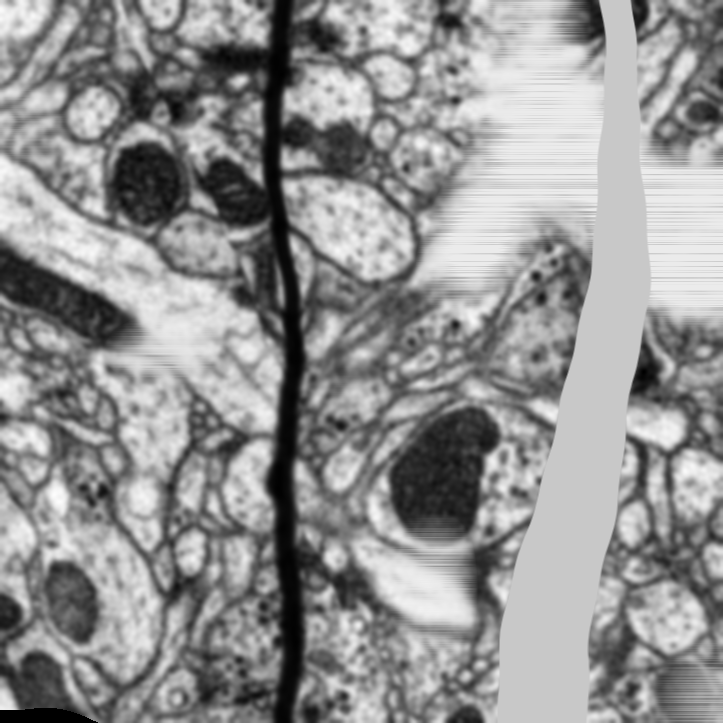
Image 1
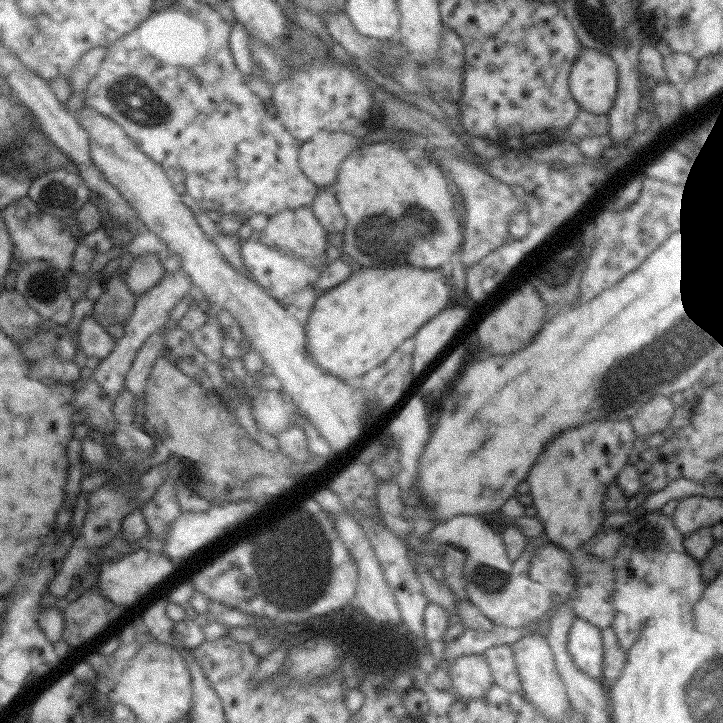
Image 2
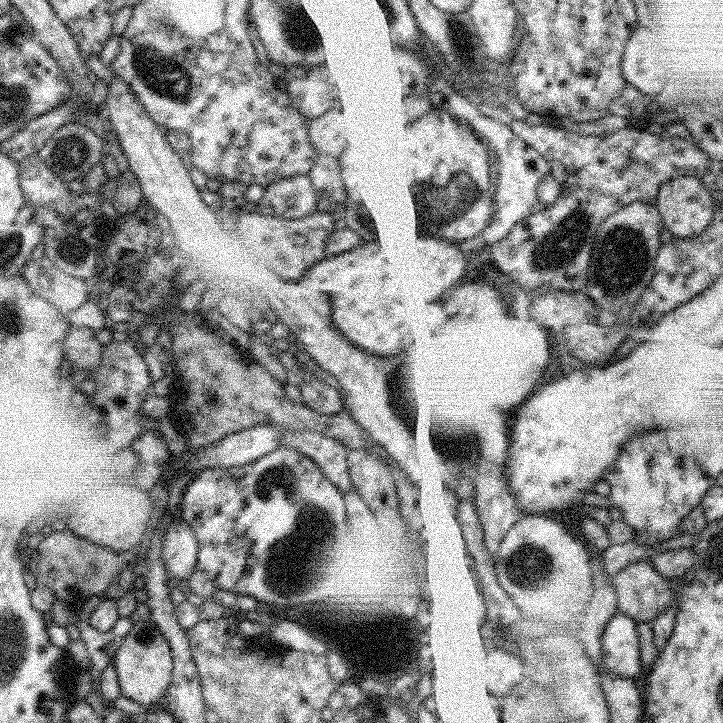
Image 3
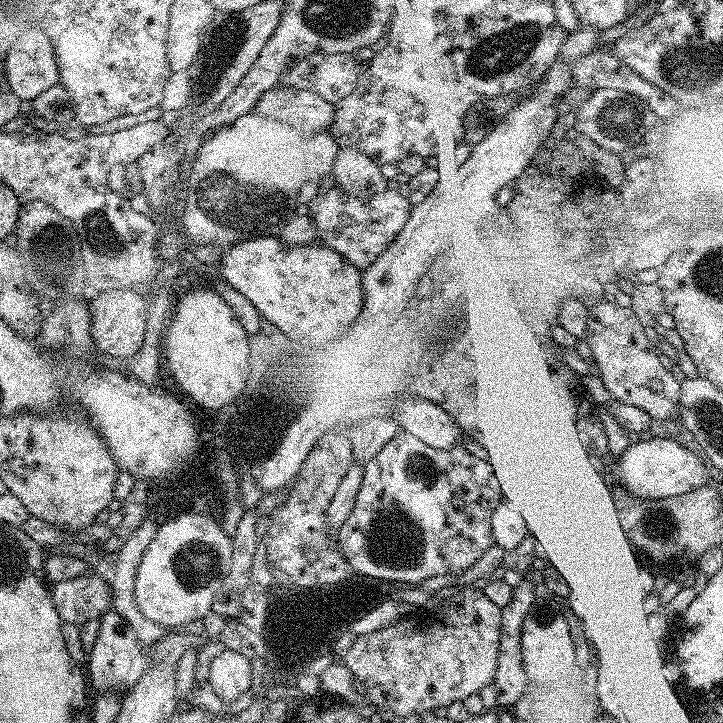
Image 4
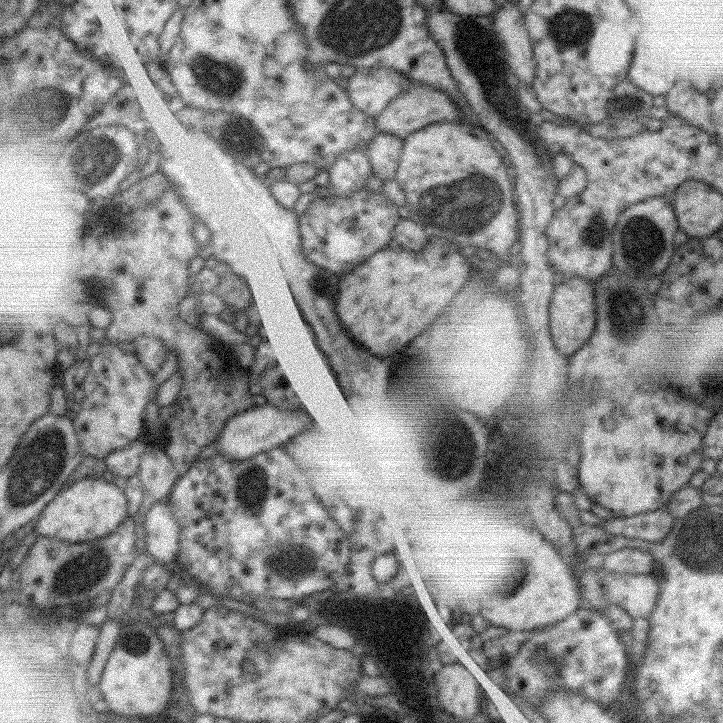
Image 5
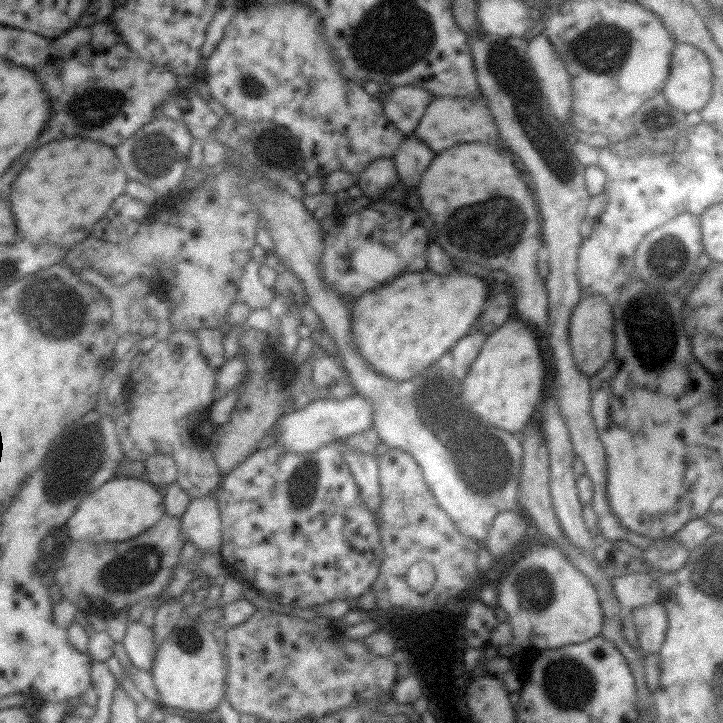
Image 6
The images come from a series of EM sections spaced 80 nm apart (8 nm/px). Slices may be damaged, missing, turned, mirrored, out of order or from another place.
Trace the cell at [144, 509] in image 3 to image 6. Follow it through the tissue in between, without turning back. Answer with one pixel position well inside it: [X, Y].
[121, 510]

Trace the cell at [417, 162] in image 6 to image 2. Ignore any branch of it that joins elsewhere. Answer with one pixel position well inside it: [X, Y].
[326, 208]

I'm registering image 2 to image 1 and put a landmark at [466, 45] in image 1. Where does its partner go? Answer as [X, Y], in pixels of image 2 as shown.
[244, 128]

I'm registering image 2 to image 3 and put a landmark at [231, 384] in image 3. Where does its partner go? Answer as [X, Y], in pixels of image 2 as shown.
[202, 427]

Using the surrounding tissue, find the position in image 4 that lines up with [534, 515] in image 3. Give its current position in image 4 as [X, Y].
[193, 510]

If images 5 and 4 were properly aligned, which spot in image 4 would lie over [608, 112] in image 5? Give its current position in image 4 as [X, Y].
[79, 113]

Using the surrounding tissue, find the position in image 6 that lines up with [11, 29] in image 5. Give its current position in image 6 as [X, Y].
[60, 29]

